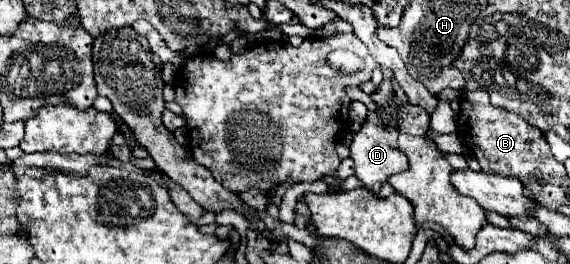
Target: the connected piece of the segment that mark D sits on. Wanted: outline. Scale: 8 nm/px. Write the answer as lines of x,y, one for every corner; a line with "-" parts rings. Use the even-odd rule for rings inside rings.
382,82
376,88
376,92
370,94
370,98
374,98
378,110
368,110
368,116
362,122
362,128
354,134
354,140
350,144
350,158
354,160
354,170
356,170
356,176
362,180
362,184
370,192
378,194
378,190
386,182
386,178
406,170
408,158
402,150
398,150
398,144
396,144
398,134
400,134
398,132
398,108
400,108
400,104
398,104
398,98
396,98
392,84

